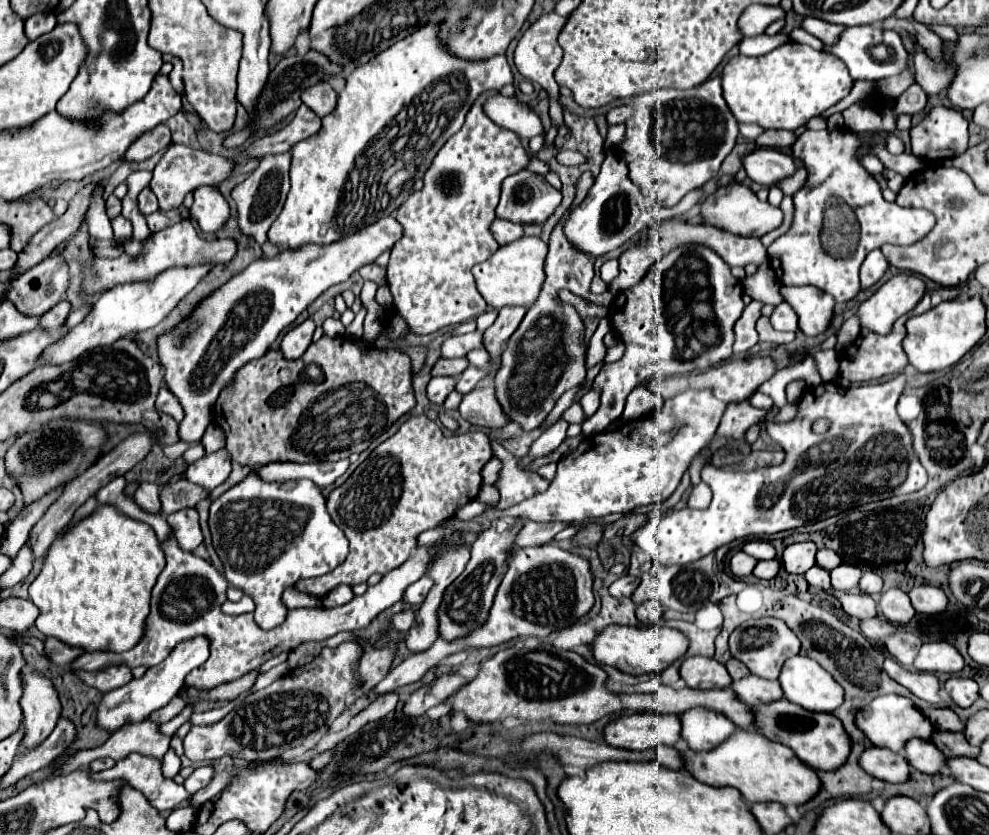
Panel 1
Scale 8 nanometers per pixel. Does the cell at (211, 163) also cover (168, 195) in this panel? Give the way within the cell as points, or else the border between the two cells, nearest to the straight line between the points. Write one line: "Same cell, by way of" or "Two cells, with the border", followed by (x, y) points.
Same cell, by way of (194, 174)

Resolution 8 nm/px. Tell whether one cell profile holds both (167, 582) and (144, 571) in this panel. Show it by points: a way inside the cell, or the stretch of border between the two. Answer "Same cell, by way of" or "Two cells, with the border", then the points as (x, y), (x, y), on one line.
Two cells, with the border (126, 651), (137, 647), (141, 638), (145, 635), (145, 622), (150, 614), (151, 594), (159, 574), (161, 574), (166, 566), (165, 553), (161, 544)

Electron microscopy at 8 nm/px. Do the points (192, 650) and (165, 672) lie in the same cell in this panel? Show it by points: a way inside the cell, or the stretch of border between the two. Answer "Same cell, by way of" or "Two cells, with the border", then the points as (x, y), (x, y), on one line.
Same cell, by way of (178, 660)

